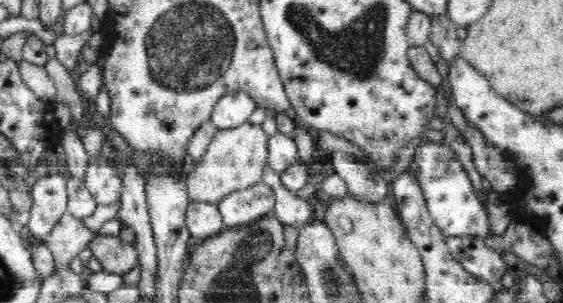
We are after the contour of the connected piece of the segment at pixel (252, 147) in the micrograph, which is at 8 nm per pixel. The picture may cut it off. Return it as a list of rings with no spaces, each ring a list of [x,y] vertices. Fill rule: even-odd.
[[[245,122],[236,128],[218,130],[201,158],[190,161],[186,167],[185,181],[189,198],[200,204],[218,205],[224,197],[260,182],[262,170],[267,165],[268,140],[269,136],[262,125],[254,125],[250,122]]]

